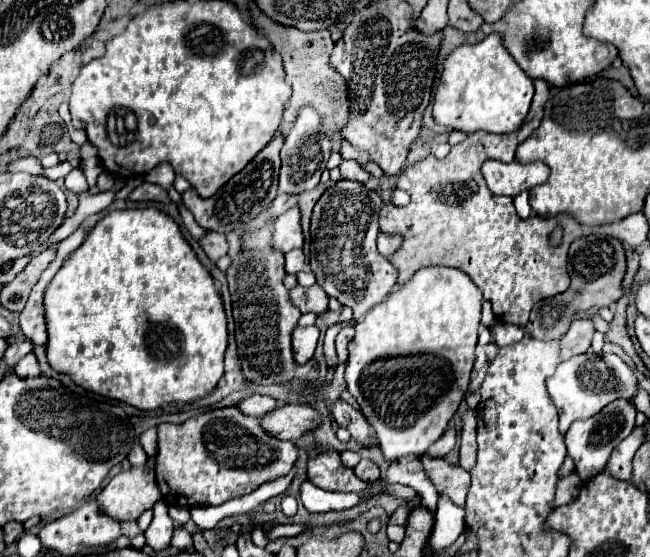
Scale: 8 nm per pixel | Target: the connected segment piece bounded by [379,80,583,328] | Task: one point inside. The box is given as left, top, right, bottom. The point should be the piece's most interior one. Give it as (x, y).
(452, 219)

